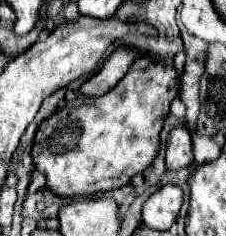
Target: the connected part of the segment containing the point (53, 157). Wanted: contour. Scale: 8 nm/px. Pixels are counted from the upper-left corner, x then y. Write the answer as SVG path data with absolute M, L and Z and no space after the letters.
M115 50L107 58L103 68L81 86L85 98L81 98L77 104L57 110L55 114L51 114L41 122L33 140L31 156L35 162L35 170L45 176L47 190L51 190L53 194L63 198L73 198L73 196L89 196L89 194L109 192L127 186L129 178L143 172L157 156L159 132L163 128L165 116L169 114L169 104L179 90L177 70L171 64L157 62L157 60L151 62L145 70L137 70L137 68L129 70L135 56L137 52L133 50Z

